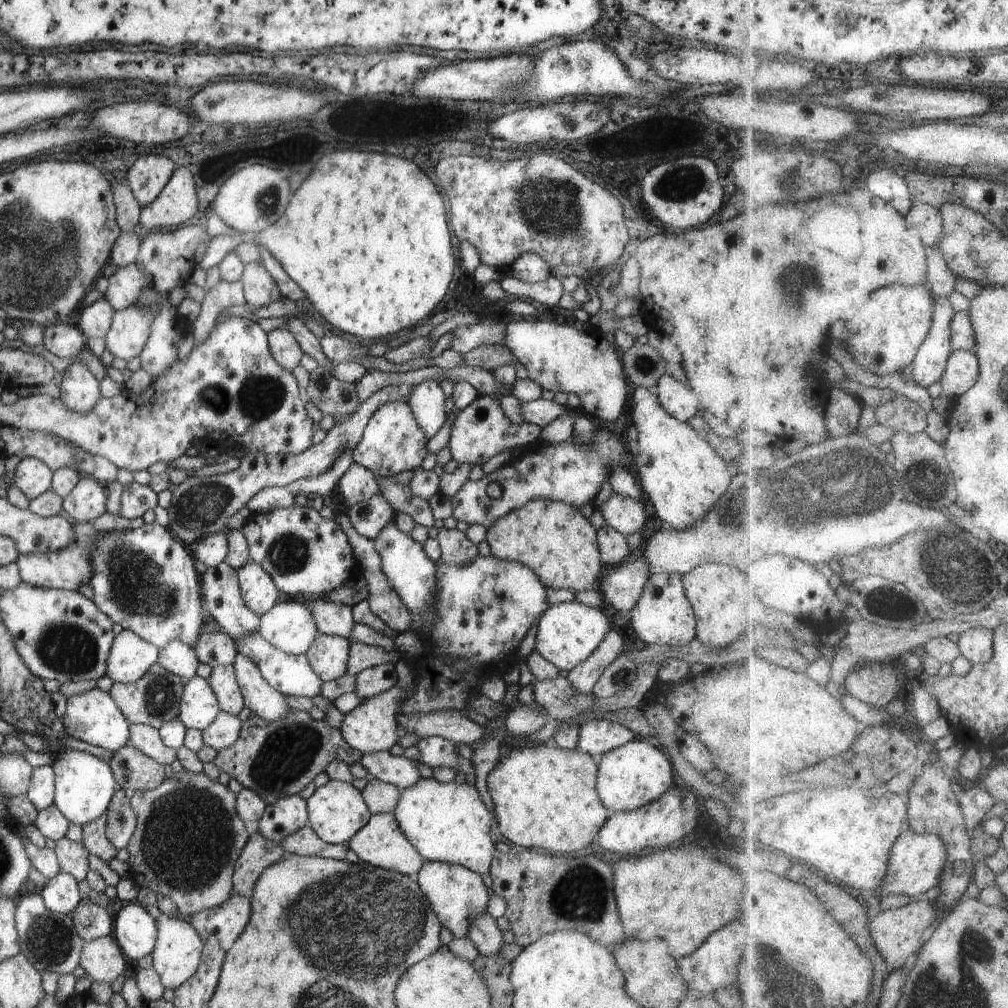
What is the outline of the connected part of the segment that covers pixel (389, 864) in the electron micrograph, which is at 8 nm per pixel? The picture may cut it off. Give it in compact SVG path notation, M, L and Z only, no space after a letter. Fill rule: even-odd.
M380 813L371 815L370 820L347 842L349 849L353 850L360 862L371 864L387 871L394 871L406 876L415 877L425 863L422 854L412 846L412 843L400 830L393 813Z

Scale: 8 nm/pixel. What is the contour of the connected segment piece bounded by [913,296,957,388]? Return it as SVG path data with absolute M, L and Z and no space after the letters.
M937 296L934 326L916 357L914 374L923 387L941 382L955 351L953 343L953 320L956 308L949 297Z

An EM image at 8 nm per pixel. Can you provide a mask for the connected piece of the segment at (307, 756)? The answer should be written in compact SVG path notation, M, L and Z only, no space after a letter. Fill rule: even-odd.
M290 708L288 714L276 722L266 722L251 713L242 721L234 744L219 750L213 762L219 772L226 772L244 788L254 790L270 805L280 798L299 794L315 776L325 772L330 762L342 760L352 766L360 762L362 755L359 750L350 748L340 729L331 727L325 719L316 720L309 711Z

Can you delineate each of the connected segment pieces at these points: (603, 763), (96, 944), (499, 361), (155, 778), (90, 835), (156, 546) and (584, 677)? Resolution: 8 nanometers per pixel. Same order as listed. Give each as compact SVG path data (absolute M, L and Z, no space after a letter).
M640 738L602 754L597 757L597 763L596 792L598 792L600 802L611 813L646 806L646 804L654 802L656 798L660 798L662 794L666 794L666 790L670 790L679 782L673 764L666 758L666 755L658 747L644 742Z
M111 935L96 940L84 940L78 964L94 983L111 985L116 978L131 975L124 953Z
M502 344L482 345L480 348L471 349L470 352L462 356L462 360L464 360L464 364L470 367L480 367L492 372L500 366L513 366L520 371L524 368L524 364Z
M128 744L113 753L109 765L114 773L116 782L118 782L119 788L125 790L129 797L136 790L152 790L152 788L160 786L166 779L163 764L156 762L153 758L142 754L140 750L136 750Z
M105 814L82 826L82 844L84 848L86 848L89 854L97 856L104 864L110 862L119 851L106 838L106 826L107 817Z
M152 522L133 530L106 532L94 546L92 564L92 600L113 624L132 630L159 649L172 641L196 645L206 613L200 575L192 551L167 528Z
M611 629L596 650L569 672L567 678L572 682L576 694L593 694L592 690L602 671L624 652L624 640L618 633Z

